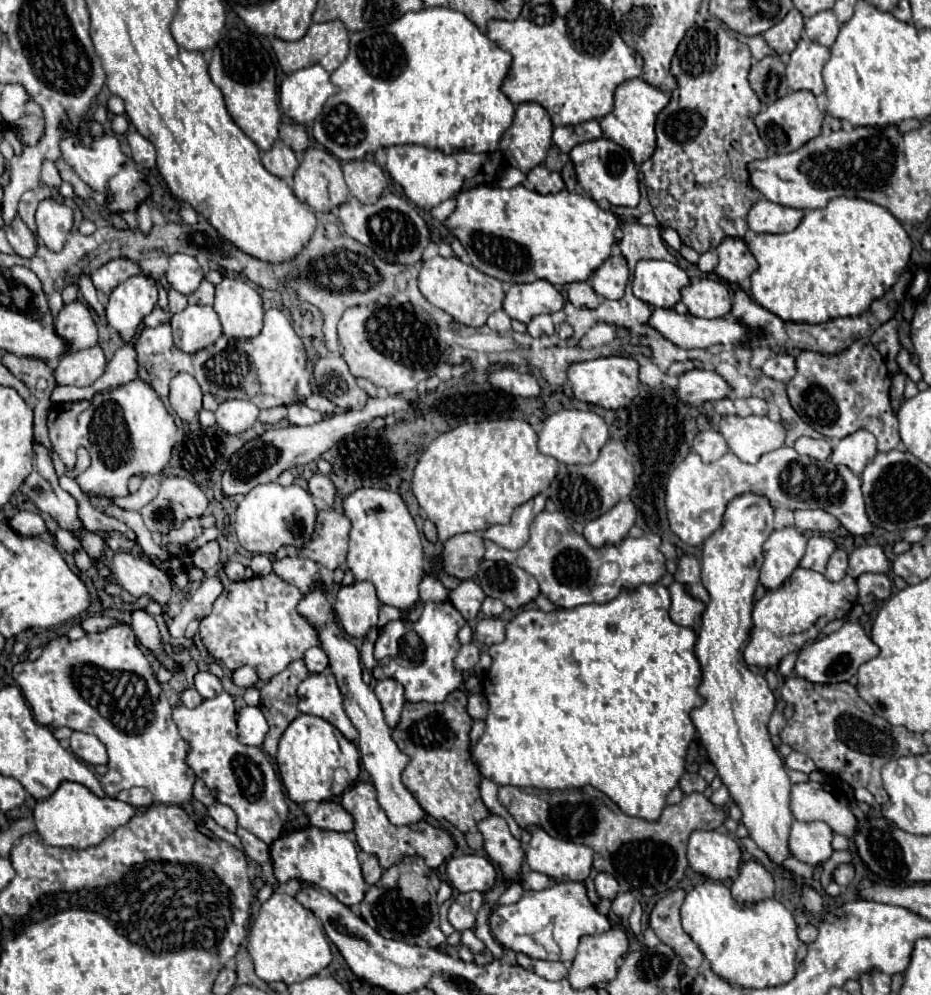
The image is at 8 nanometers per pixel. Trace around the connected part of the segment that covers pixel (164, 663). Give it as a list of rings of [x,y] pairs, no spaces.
[[[135,609],[131,611],[131,629],[137,635],[137,639],[141,641],[141,645],[145,645],[155,659],[161,663],[161,667],[169,667],[173,673],[179,671],[179,665],[173,661],[173,657],[169,657],[161,645],[161,633],[157,629],[155,619],[145,611],[145,609]]]

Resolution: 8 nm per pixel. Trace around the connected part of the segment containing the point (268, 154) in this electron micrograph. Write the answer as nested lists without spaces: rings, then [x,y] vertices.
[[[277,139],[277,143],[273,145],[271,151],[265,151],[261,155],[261,163],[263,167],[273,173],[275,177],[279,179],[285,179],[285,177],[293,177],[293,173],[297,171],[299,167],[299,161],[297,161],[297,155],[285,145],[281,143],[281,139]]]

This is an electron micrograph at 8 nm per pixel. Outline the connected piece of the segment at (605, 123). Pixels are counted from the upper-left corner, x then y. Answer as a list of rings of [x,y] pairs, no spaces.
[[[637,77],[637,79],[625,81],[615,89],[615,107],[613,107],[613,111],[599,119],[603,135],[607,139],[613,139],[617,145],[625,147],[631,153],[633,161],[637,165],[641,165],[655,151],[655,119],[667,103],[669,103],[669,97],[663,91],[659,91],[659,89],[651,87],[649,83],[645,83],[643,79]]]

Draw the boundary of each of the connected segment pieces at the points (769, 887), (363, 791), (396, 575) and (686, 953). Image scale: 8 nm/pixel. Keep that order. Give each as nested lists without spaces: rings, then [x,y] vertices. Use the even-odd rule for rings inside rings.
[[[755,859],[745,861],[739,877],[731,883],[731,895],[737,903],[759,903],[771,899],[775,883],[771,873]]]
[[[355,783],[353,787],[349,787],[343,797],[341,797],[341,805],[353,815],[355,819],[355,835],[357,835],[357,845],[379,857],[379,863],[383,869],[389,869],[391,865],[399,863],[405,855],[417,855],[425,861],[425,865],[429,869],[437,869],[445,859],[449,859],[457,845],[451,839],[451,835],[439,827],[433,827],[431,823],[427,823],[425,819],[407,825],[407,827],[395,827],[389,823],[385,811],[379,807],[377,799],[375,799],[375,787],[371,783]]]
[[[357,489],[343,501],[345,515],[351,519],[351,539],[347,567],[357,581],[371,581],[383,605],[411,609],[419,599],[419,583],[425,577],[422,535],[409,515],[399,493],[385,489]]]
[[[675,889],[663,899],[659,899],[651,911],[651,929],[657,933],[661,943],[673,947],[673,951],[681,955],[683,963],[689,969],[697,969],[703,963],[703,953],[695,945],[695,941],[683,931],[679,917],[679,907],[685,895],[687,895],[685,889]]]

